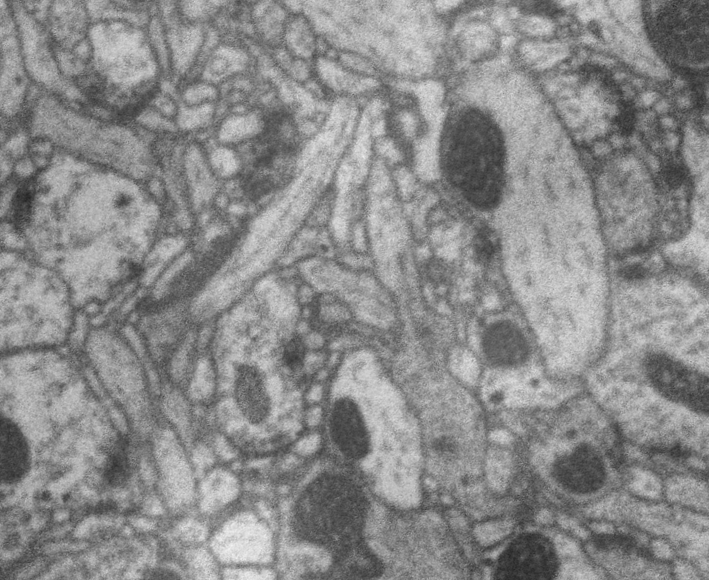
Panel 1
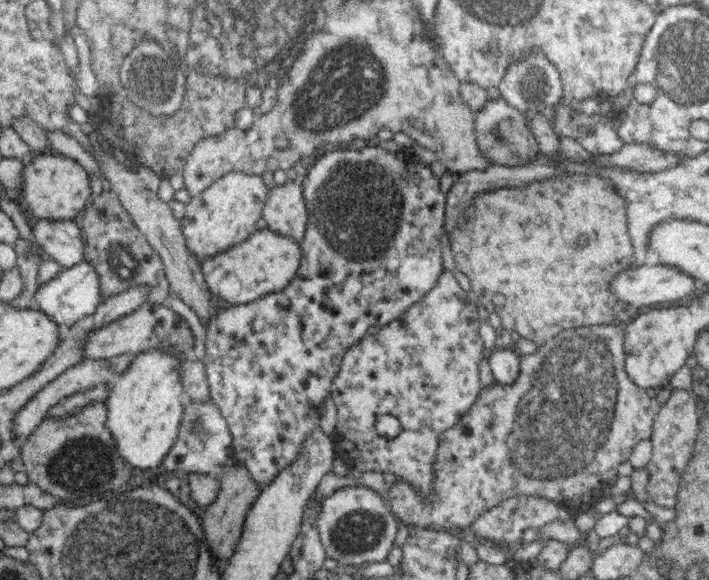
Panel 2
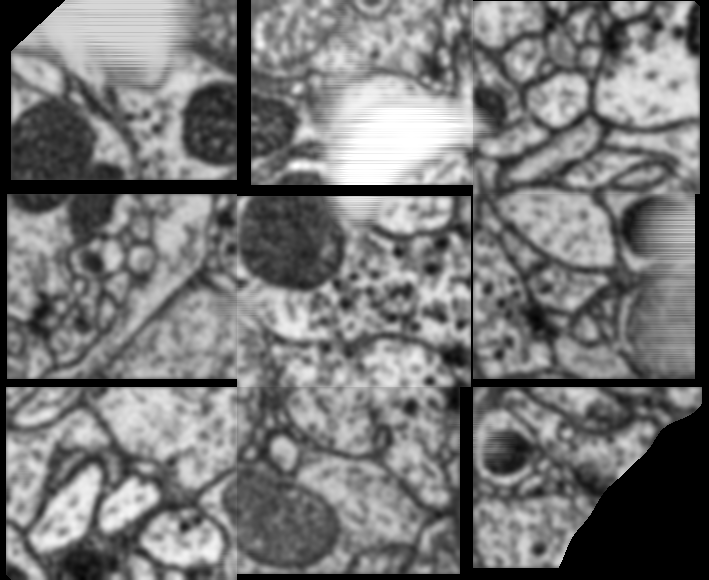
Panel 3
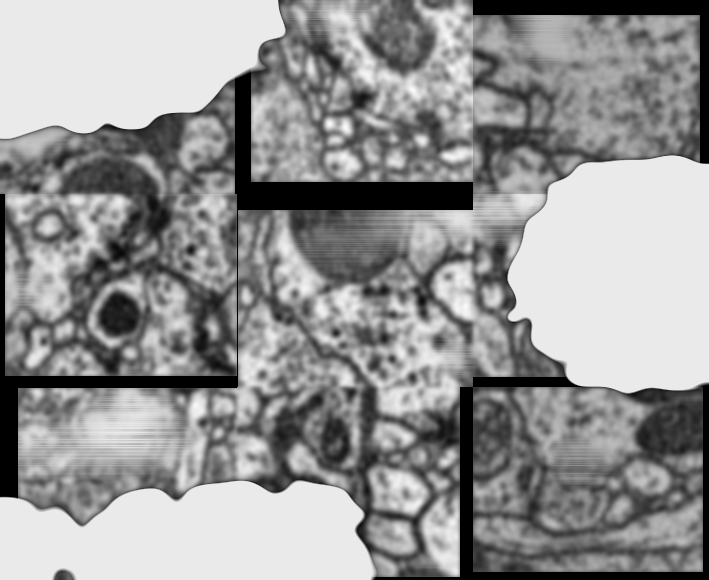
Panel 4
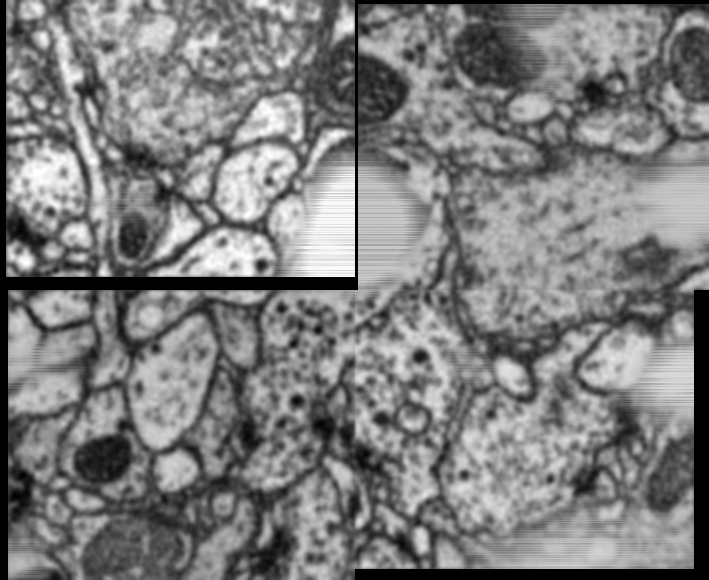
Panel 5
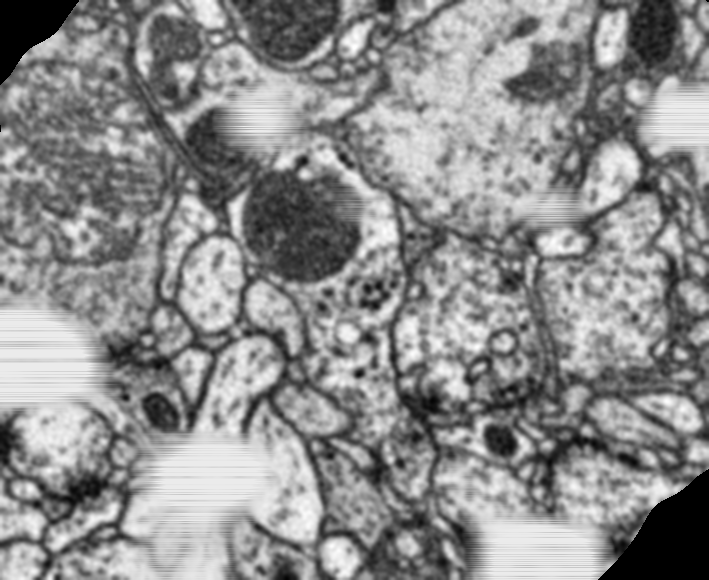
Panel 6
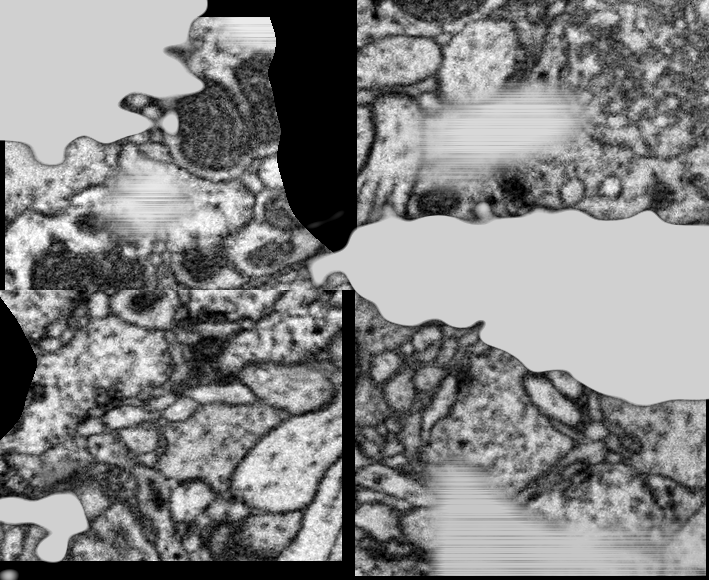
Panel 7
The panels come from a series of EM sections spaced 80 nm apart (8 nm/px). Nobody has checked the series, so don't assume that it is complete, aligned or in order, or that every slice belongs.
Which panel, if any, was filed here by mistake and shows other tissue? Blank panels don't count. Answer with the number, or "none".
1

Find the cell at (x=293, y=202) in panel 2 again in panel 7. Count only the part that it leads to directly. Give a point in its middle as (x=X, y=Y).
(x=401, y=59)

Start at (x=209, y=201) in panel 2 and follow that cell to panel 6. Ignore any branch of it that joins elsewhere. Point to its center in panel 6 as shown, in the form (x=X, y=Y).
(x=213, y=277)

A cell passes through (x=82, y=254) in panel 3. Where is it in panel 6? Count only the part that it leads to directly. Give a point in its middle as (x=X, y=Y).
(x=352, y=42)

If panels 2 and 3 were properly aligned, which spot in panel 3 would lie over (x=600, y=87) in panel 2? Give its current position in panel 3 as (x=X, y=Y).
(x=42, y=303)

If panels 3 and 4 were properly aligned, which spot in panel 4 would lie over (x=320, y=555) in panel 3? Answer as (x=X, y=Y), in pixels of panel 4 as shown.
(x=404, y=74)

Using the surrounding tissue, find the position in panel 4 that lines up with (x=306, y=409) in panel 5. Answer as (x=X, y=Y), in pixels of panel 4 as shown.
(x=178, y=205)

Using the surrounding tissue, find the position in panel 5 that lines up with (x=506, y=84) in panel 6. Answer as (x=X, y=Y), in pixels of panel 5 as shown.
(x=609, y=247)

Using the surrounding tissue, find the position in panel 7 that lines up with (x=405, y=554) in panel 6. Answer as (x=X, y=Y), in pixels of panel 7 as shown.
(x=143, y=452)

